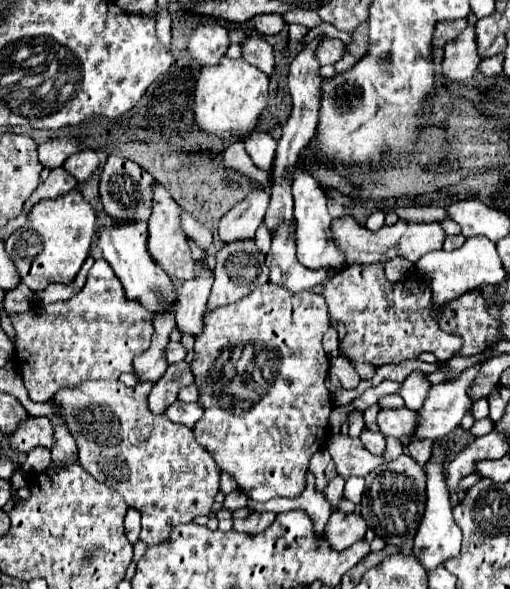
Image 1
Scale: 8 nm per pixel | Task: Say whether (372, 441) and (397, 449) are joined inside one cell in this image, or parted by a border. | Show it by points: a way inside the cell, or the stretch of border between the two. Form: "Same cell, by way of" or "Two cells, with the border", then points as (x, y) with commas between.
Two cells, with the border (382, 455), (385, 452), (387, 446), (385, 437)

